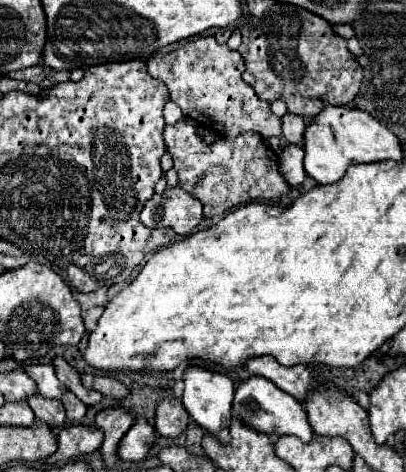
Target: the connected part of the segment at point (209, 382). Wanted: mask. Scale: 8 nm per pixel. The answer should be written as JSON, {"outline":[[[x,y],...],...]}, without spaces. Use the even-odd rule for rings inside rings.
{"outline":[[[187,367],[185,375],[183,375],[183,383],[185,383],[183,407],[193,417],[193,421],[201,429],[205,429],[213,437],[217,437],[221,443],[229,443],[231,403],[233,403],[233,393],[235,393],[233,381],[223,373],[215,373],[215,371],[203,369],[203,367]]]}

